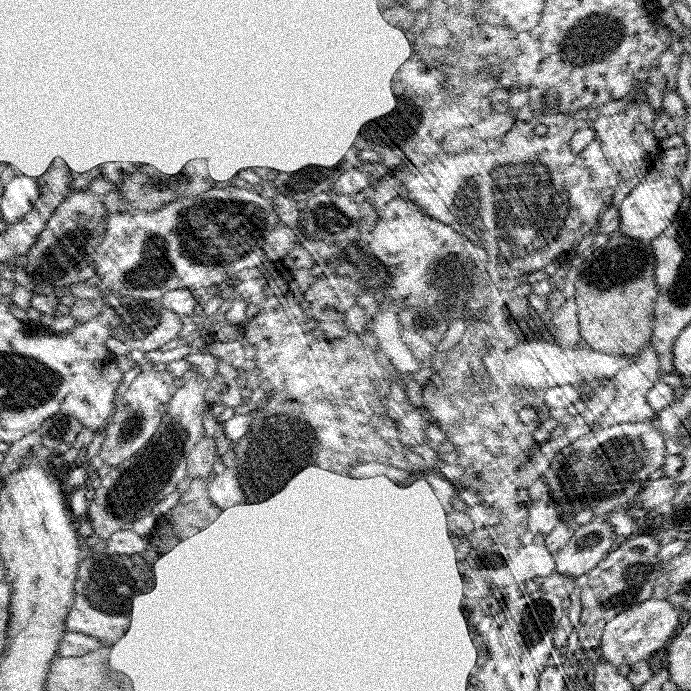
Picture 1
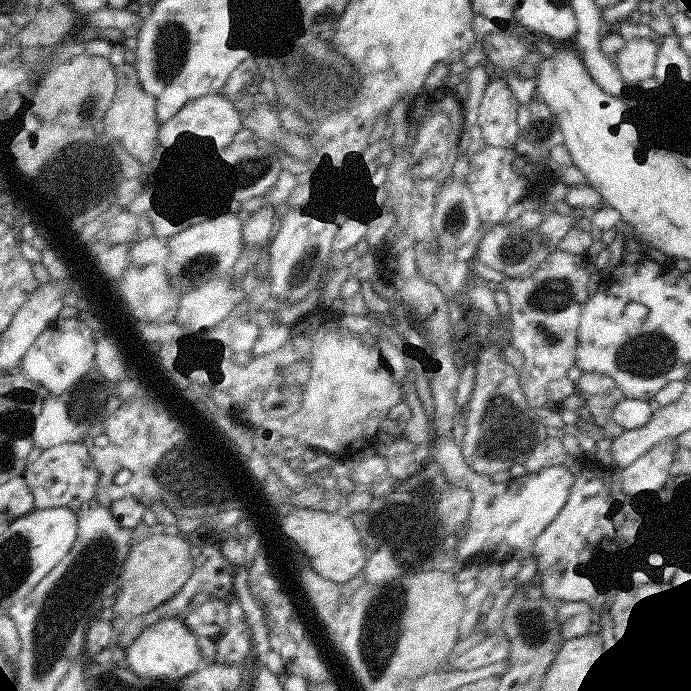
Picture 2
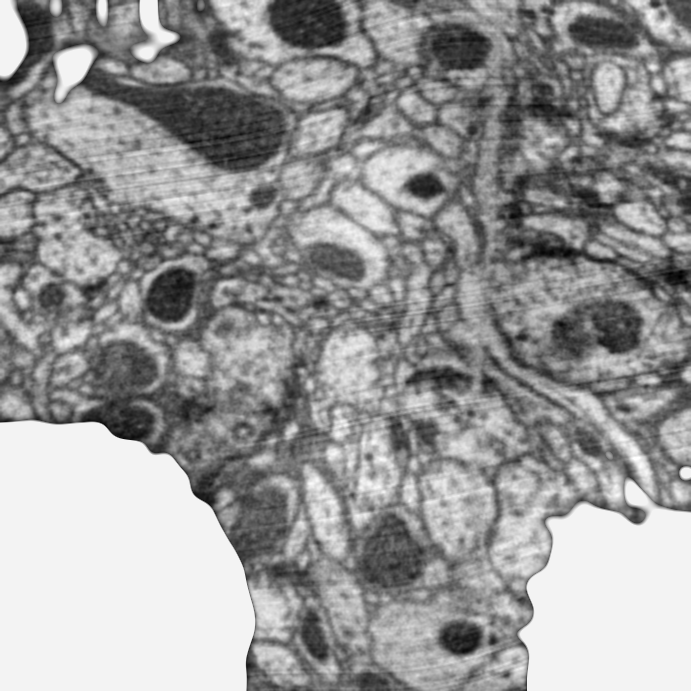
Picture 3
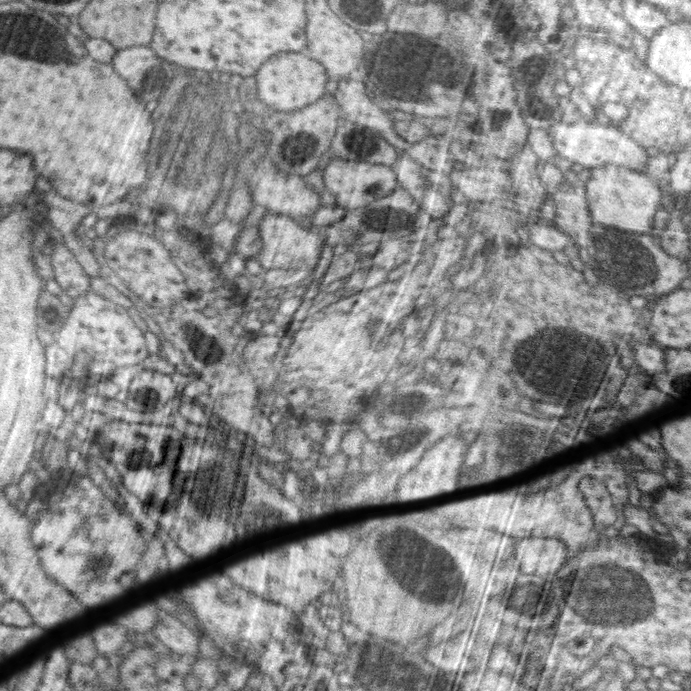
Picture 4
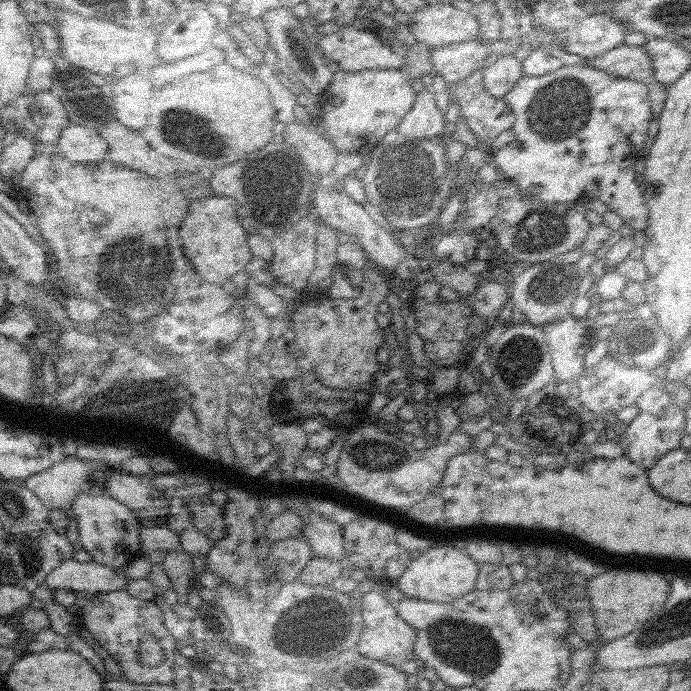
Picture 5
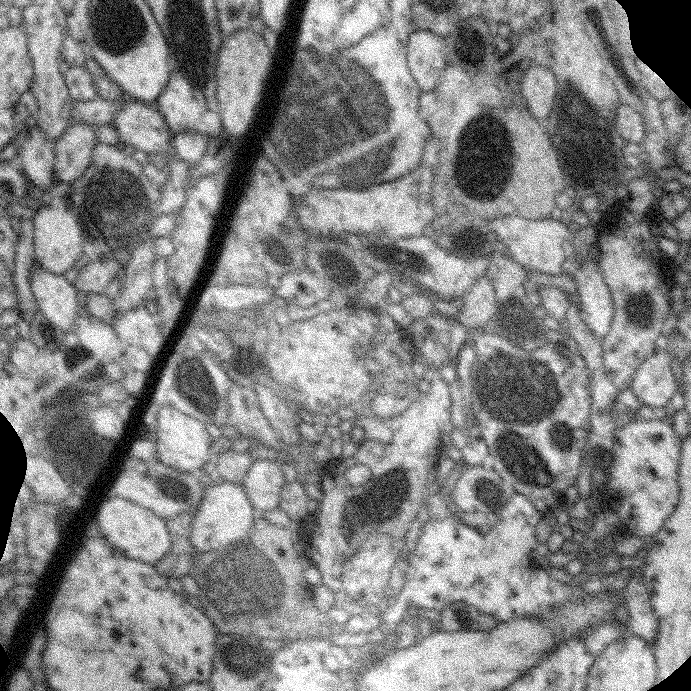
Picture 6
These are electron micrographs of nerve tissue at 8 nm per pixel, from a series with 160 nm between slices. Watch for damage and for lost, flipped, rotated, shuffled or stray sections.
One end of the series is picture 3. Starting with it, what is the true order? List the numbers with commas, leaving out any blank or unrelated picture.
3, 5, 2, 4, 6, 1

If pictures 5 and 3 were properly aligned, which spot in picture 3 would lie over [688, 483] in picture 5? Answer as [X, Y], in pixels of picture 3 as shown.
[31, 162]

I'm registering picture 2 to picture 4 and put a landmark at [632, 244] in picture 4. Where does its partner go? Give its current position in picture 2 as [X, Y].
[76, 384]

